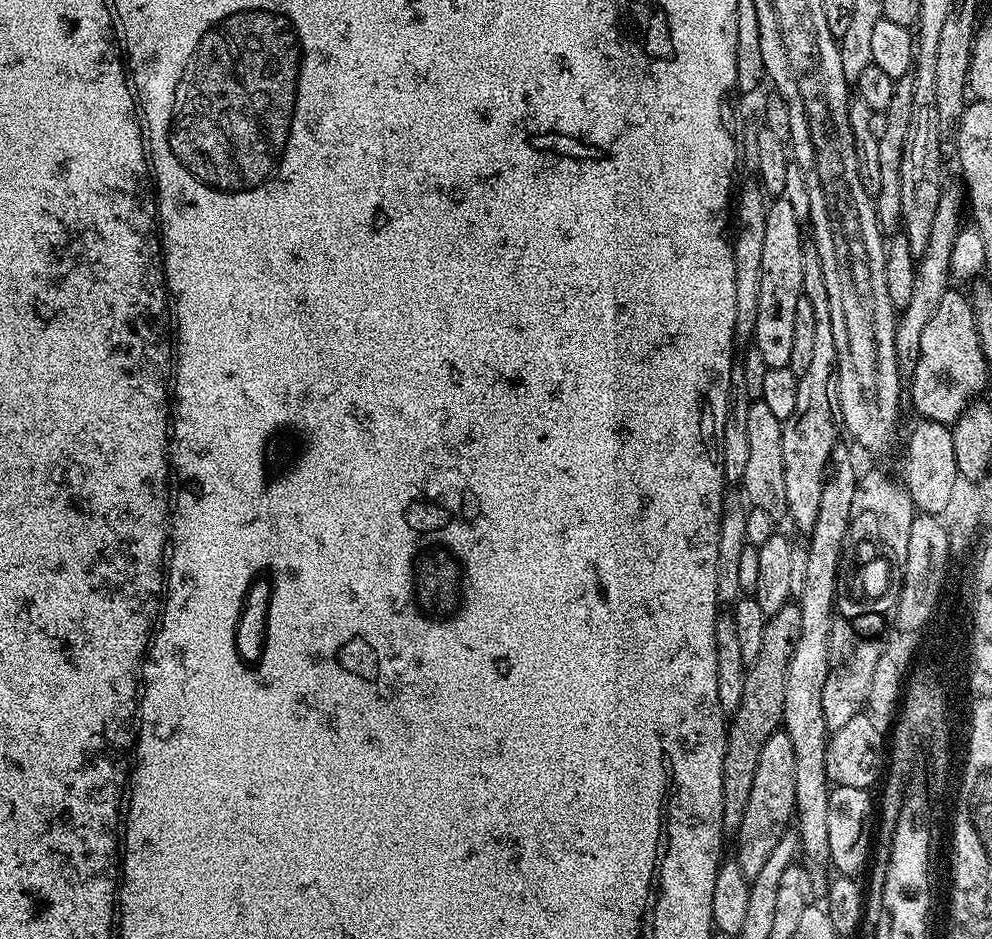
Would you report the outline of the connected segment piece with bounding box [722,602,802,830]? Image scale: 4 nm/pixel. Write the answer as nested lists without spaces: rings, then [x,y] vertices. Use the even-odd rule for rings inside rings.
[[[799,603],[784,604],[782,610],[764,621],[762,647],[758,650],[758,658],[754,658],[754,662],[748,665],[742,702],[726,730],[722,766],[725,829],[735,830],[742,822],[742,814],[750,798],[750,786],[754,786],[754,770],[758,770],[758,757],[762,754],[762,746],[766,746],[766,738],[770,738],[770,734],[774,734],[781,727],[784,719],[786,674],[790,670],[790,658],[794,658],[798,634],[802,634],[802,610]]]

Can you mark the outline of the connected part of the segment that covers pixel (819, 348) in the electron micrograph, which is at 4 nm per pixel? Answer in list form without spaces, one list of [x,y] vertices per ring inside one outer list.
[[[815,243],[804,246],[802,262],[802,286],[804,295],[814,310],[814,355],[810,367],[799,373],[798,399],[794,414],[783,421],[782,462],[786,466],[787,513],[792,516],[804,534],[811,533],[814,518],[818,514],[818,501],[822,498],[824,474],[828,471],[828,458],[836,448],[842,432],[840,399],[838,398],[838,346],[834,342],[834,326],[830,326],[830,294],[826,294],[826,274],[822,274],[822,262],[818,258]]]

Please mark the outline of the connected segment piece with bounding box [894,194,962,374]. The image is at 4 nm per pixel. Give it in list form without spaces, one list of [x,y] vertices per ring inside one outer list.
[[[945,194],[940,198],[938,214],[934,214],[934,230],[930,230],[930,242],[926,246],[923,256],[919,257],[916,281],[913,284],[913,294],[910,304],[899,315],[896,322],[896,337],[894,346],[898,354],[898,366],[901,373],[910,374],[918,362],[918,350],[922,342],[922,330],[926,330],[926,322],[938,310],[938,302],[942,302],[942,294],[949,291],[950,273],[950,250],[953,249],[954,238],[960,231],[960,204],[951,194]]]

